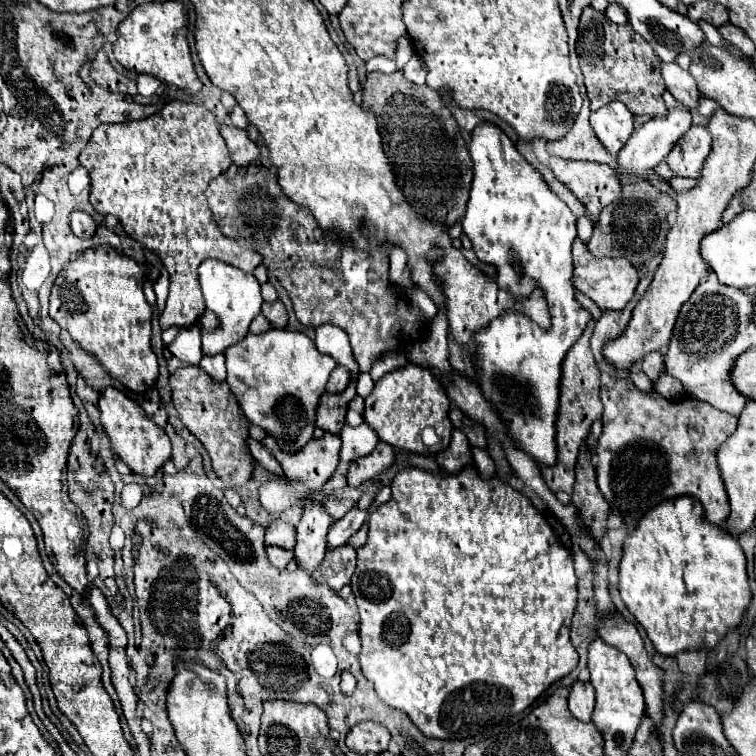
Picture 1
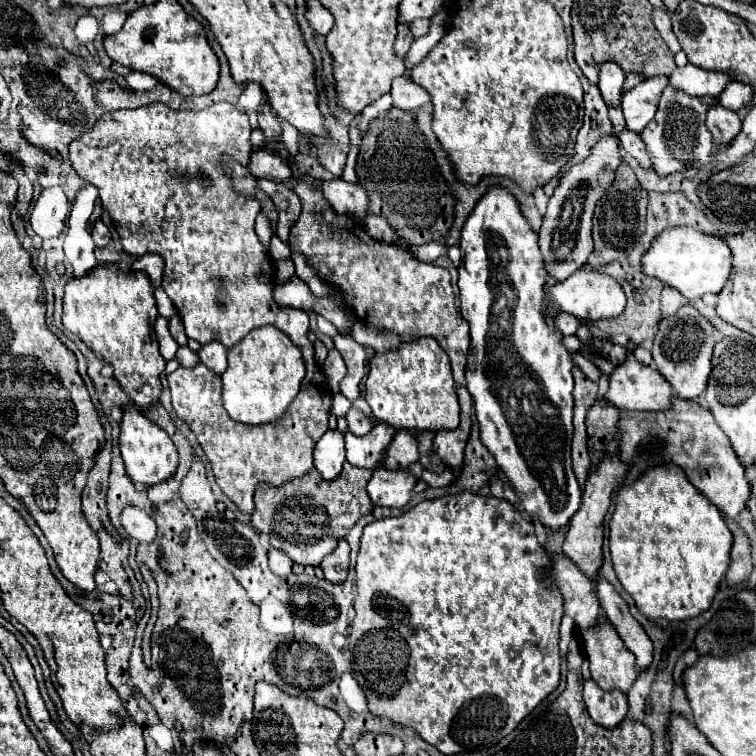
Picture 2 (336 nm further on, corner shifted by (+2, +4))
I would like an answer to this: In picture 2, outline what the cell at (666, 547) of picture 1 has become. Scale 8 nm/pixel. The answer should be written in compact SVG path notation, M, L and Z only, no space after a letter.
M662 464L662 466L656 466L656 468L648 468L648 472L642 472L630 486L620 486L618 492L616 492L616 508L614 508L614 514L610 518L610 552L612 552L612 562L614 562L614 570L616 570L616 576L622 584L622 588L634 598L638 610L648 616L650 620L658 620L658 618L664 618L664 620L686 620L686 618L694 618L698 614L702 614L704 610L710 608L712 604L712 598L718 590L718 584L720 580L724 578L728 566L730 566L730 548L732 548L732 532L728 530L720 510L698 490L694 488L688 478L684 476L684 472L680 468L676 468L676 464Z

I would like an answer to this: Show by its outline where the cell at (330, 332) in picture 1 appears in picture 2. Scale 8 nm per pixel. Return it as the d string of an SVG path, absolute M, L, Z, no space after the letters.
M334 394L334 398L332 398L332 414L334 416L346 416L346 412L350 410L350 402L342 396L342 394Z

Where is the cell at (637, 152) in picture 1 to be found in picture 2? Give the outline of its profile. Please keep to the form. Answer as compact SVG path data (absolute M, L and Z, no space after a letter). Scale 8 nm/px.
M686 64L684 68L676 68L670 76L670 86L684 90L690 96L720 96L720 92L730 84L724 72L704 72L704 68L696 68Z

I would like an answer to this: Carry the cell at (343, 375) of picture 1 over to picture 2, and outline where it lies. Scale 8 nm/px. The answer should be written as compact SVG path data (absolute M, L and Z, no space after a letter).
M330 350L322 368L324 368L324 374L328 378L330 388L332 390L338 390L338 382L346 376L346 364L344 364L340 352L338 350Z

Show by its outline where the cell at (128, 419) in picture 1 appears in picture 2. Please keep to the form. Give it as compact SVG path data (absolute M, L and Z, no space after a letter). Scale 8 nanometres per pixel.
M134 406L124 408L124 418L120 424L120 452L130 480L144 486L154 486L168 480L178 466L178 452L170 436L160 426L150 422L144 414L140 414Z

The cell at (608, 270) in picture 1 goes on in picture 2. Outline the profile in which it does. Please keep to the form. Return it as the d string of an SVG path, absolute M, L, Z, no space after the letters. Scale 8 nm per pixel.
M580 268L564 282L558 282L550 290L550 298L556 304L558 312L568 312L576 318L586 318L588 322L594 322L600 318L616 318L626 308L626 296L622 292L622 286L608 274L596 272L590 268Z

